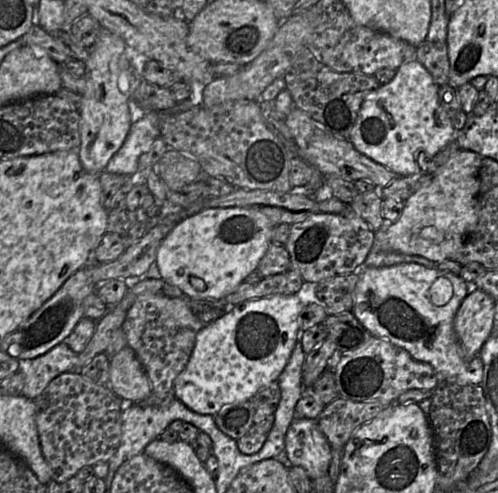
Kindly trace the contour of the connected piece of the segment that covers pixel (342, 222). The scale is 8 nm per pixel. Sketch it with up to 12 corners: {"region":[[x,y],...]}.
{"region":[[350,207],[290,226],[305,284],[357,272],[375,232]]}

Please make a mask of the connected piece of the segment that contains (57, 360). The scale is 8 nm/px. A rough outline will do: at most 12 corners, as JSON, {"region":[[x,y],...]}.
{"region":[[63,342],[23,361],[22,395],[34,401],[55,377],[78,371]]}

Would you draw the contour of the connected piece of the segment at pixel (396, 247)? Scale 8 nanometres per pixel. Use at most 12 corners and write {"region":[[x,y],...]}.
{"region":[[459,149],[385,225],[383,250],[452,260],[479,220],[482,156]]}

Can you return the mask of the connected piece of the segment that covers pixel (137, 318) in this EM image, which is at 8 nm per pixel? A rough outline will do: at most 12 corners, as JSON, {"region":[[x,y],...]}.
{"region":[[135,298],[121,328],[152,395],[173,396],[203,326],[183,299]]}

